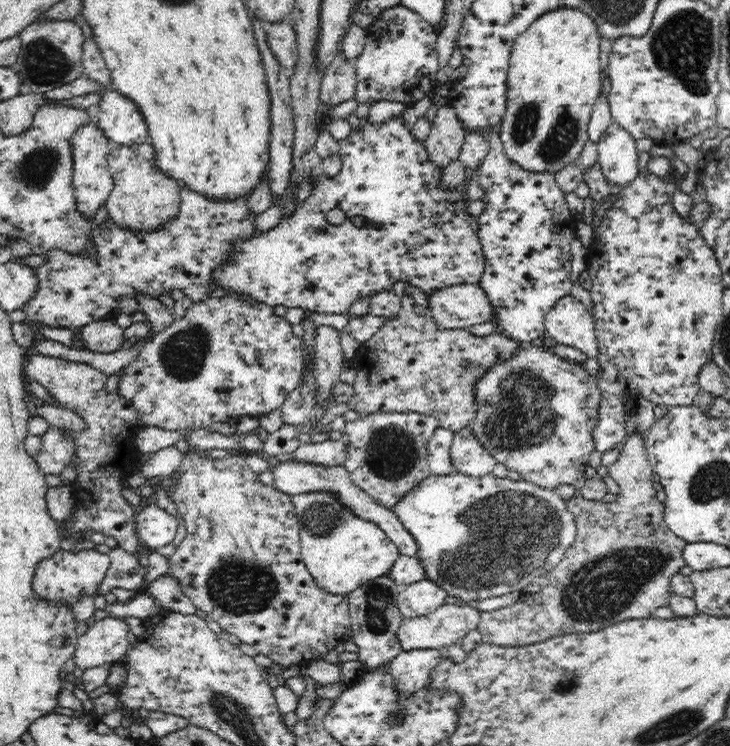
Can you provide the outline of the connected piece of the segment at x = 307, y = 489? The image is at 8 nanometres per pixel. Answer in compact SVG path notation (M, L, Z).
M283 461L273 468L274 486L285 494L298 496L310 493L322 493L333 496L338 504L346 511L350 511L354 517L368 522L373 522L380 527L386 536L398 547L400 554L416 557L416 541L408 532L400 519L390 508L386 508L374 501L362 488L356 486L350 478L349 472L340 466L320 466L314 464L296 463L296 461Z

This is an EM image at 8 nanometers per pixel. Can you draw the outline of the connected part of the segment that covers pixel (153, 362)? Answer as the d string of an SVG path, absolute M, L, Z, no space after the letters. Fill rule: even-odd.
M230 295L220 297L210 297L209 299L192 303L186 307L187 311L183 318L176 319L170 326L162 332L155 334L144 346L138 358L130 363L125 369L119 381L117 391L127 398L140 412L142 424L151 427L157 426L164 430L182 430L182 428L208 429L214 422L229 422L240 416L261 417L267 412L280 409L286 397L300 384L304 364L307 356L303 350L302 339L294 336L291 325L284 319L274 314L274 309L264 303L254 303L248 305L236 297Z

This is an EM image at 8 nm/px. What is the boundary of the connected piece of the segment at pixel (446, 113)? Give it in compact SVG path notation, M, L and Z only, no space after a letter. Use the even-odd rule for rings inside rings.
M448 104L440 107L431 123L430 134L423 142L430 161L443 169L458 159L467 132L454 107Z

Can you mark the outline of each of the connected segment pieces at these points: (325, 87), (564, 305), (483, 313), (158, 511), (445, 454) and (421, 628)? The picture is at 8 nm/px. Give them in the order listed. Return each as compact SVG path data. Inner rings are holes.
M340 51L323 72L321 78L321 102L329 106L342 104L353 98L357 87L354 61Z
M574 296L562 297L545 314L545 331L556 342L572 347L588 360L598 357L593 314Z
M478 283L454 284L428 295L430 318L441 329L467 329L492 320L494 308Z
M150 503L137 514L135 529L145 549L156 550L173 542L180 526L179 520L158 505Z
M438 427L430 437L427 459L432 475L450 475L455 472L450 458L450 446L454 435L453 430Z
M444 603L429 615L405 618L397 632L403 650L414 648L434 648L446 650L446 647L460 643L472 632L476 632L481 619L481 610L472 604Z

